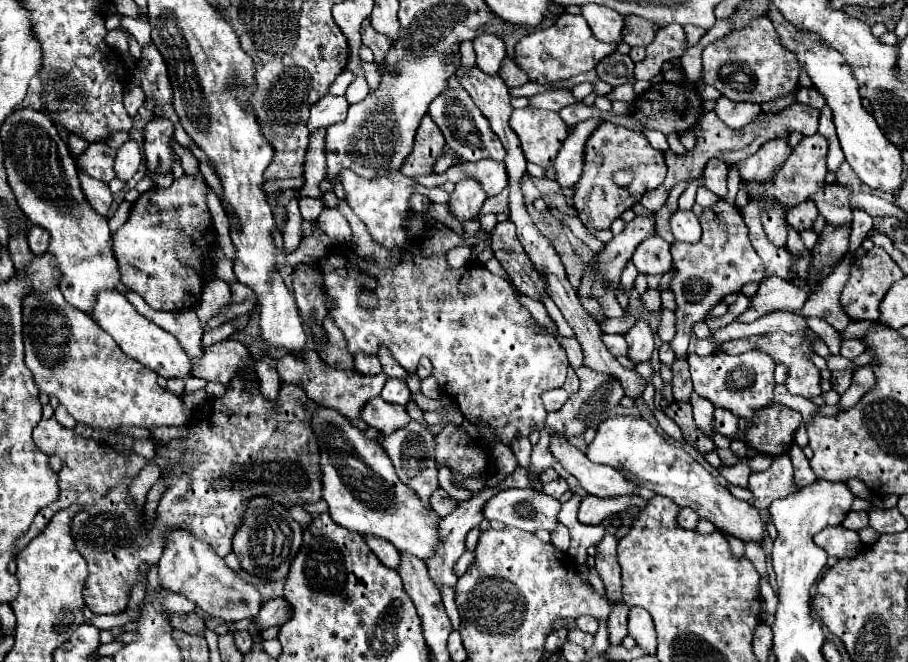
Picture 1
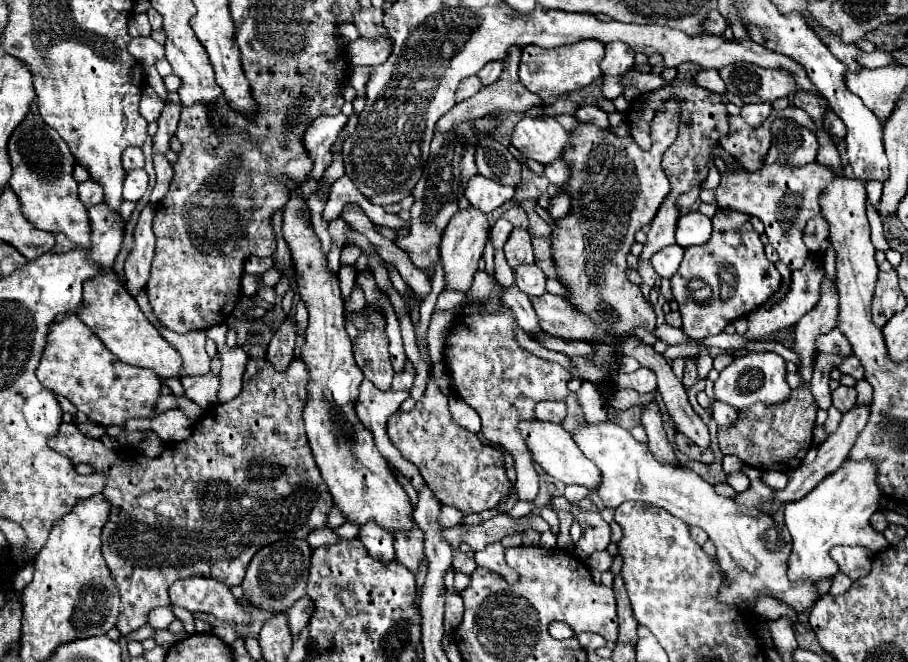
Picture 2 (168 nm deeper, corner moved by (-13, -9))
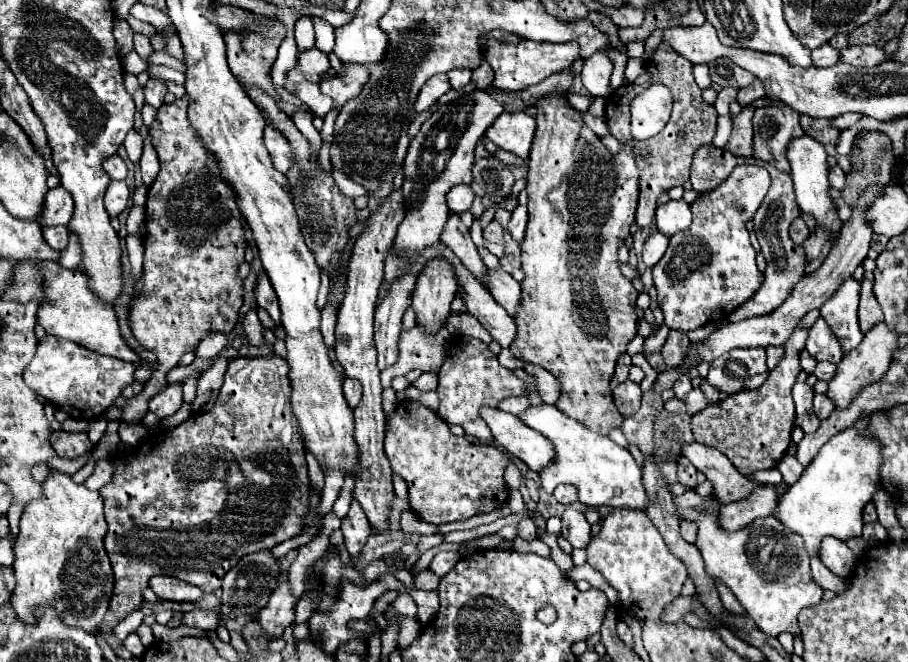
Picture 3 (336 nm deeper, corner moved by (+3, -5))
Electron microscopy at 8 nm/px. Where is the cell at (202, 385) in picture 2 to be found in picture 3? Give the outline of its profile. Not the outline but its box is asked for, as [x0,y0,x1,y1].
[150,383,182,417]

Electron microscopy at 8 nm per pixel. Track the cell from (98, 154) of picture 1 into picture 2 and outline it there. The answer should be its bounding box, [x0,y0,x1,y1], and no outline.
[78,179,104,207]

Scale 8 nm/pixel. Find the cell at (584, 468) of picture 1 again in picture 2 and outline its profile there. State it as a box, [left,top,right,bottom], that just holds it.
[516,421,600,491]

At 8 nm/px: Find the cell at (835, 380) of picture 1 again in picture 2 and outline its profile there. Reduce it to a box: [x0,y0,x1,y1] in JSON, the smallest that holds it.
[832,385,856,413]

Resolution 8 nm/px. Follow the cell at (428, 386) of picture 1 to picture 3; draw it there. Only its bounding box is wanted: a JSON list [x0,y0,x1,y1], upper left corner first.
[384,401,508,523]

